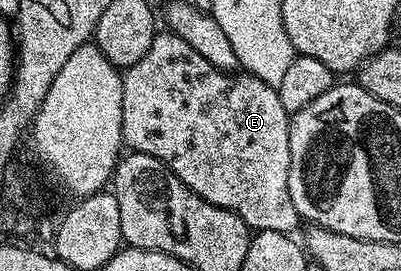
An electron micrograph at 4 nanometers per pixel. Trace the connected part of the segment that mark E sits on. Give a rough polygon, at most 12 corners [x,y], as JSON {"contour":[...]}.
{"contour":[[156,35],[130,152],[254,232],[299,223],[277,88]]}

